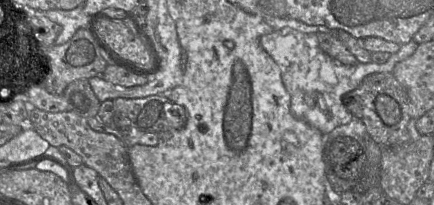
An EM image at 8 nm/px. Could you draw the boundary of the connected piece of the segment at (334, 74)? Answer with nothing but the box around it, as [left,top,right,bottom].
[259,27,418,134]

